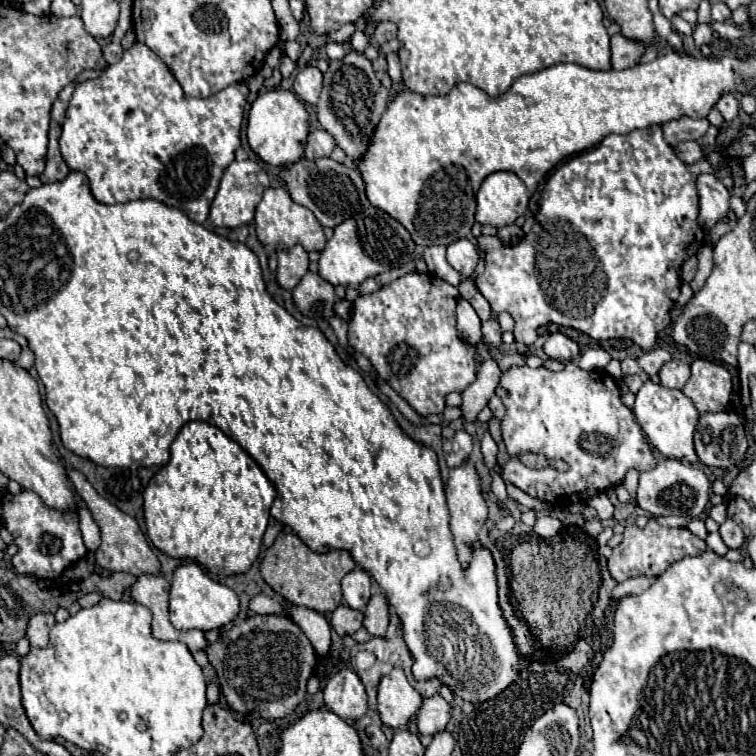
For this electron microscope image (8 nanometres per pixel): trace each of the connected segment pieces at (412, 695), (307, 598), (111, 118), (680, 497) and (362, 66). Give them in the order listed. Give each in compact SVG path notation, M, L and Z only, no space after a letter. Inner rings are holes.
M401 667L385 675L377 687L377 711L383 725L391 729L405 729L421 701L423 697L409 685Z
M279 533L275 543L267 549L261 563L265 583L293 605L303 605L325 617L341 605L341 579L355 569L355 561L347 551L315 553L295 533Z
M133 43L123 51L121 61L109 65L99 77L75 87L59 139L61 155L71 171L87 175L91 193L99 203L155 199L173 209L181 209L181 213L195 223L205 223L211 201L219 189L221 175L235 159L235 149L239 147L247 95L247 85L235 83L207 99L189 97L167 65L149 47Z
M663 459L653 469L639 475L637 505L653 517L679 515L679 517L699 517L709 501L709 479L697 467L683 465L677 459Z
M349 49L341 61L329 61L329 71L323 75L323 91L317 103L317 117L325 131L329 131L335 143L347 153L351 161L357 161L373 135L381 113L391 99L391 93L375 77L371 61L361 53Z

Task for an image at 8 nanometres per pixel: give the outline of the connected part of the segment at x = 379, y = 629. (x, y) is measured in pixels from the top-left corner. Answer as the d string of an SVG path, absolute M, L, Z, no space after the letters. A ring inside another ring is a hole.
M373 595L369 599L363 625L369 631L369 635L385 637L385 631L387 631L387 625L389 625L389 605L387 605L385 595Z

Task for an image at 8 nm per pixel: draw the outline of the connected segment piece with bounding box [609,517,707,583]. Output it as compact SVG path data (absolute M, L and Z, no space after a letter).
M651 517L643 529L637 529L631 523L627 523L627 527L623 531L623 543L617 545L613 549L613 555L609 557L609 573L613 575L613 579L617 583L621 583L629 577L635 577L635 575L661 575L675 561L681 561L687 555L699 555L705 549L707 549L705 541L695 537L689 529L663 527Z

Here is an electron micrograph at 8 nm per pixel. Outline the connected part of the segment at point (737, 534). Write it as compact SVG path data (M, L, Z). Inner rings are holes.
M725 519L721 523L719 533L721 533L721 537L723 537L723 541L725 541L725 545L729 549L739 549L743 545L743 541L745 541L745 535L743 535L741 527L737 523L733 523L731 519Z

